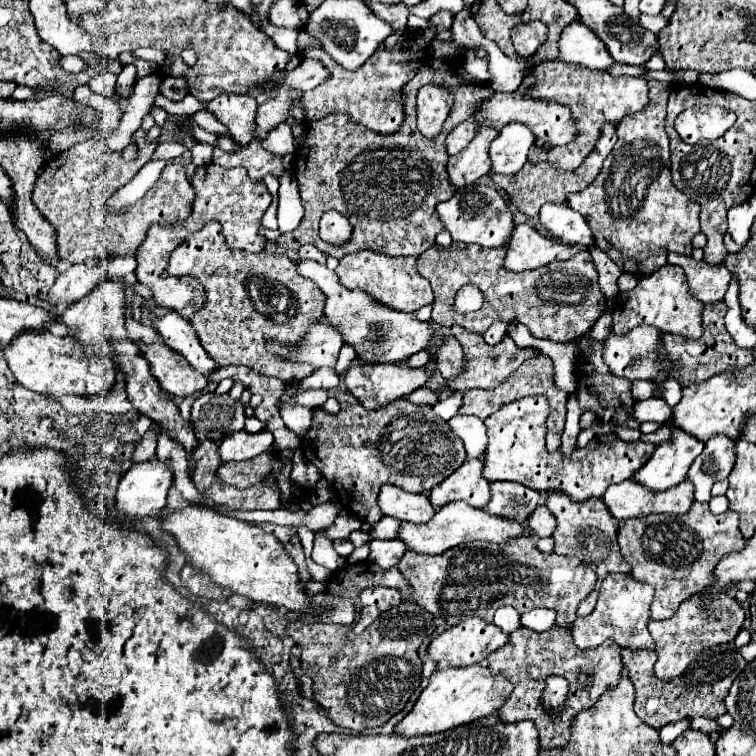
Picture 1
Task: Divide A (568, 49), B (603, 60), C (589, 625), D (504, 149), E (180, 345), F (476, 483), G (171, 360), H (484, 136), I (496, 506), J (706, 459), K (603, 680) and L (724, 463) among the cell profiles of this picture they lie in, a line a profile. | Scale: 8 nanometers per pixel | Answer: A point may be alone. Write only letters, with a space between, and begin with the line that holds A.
A B
C
D
E
F
G
H
I
J L
K

